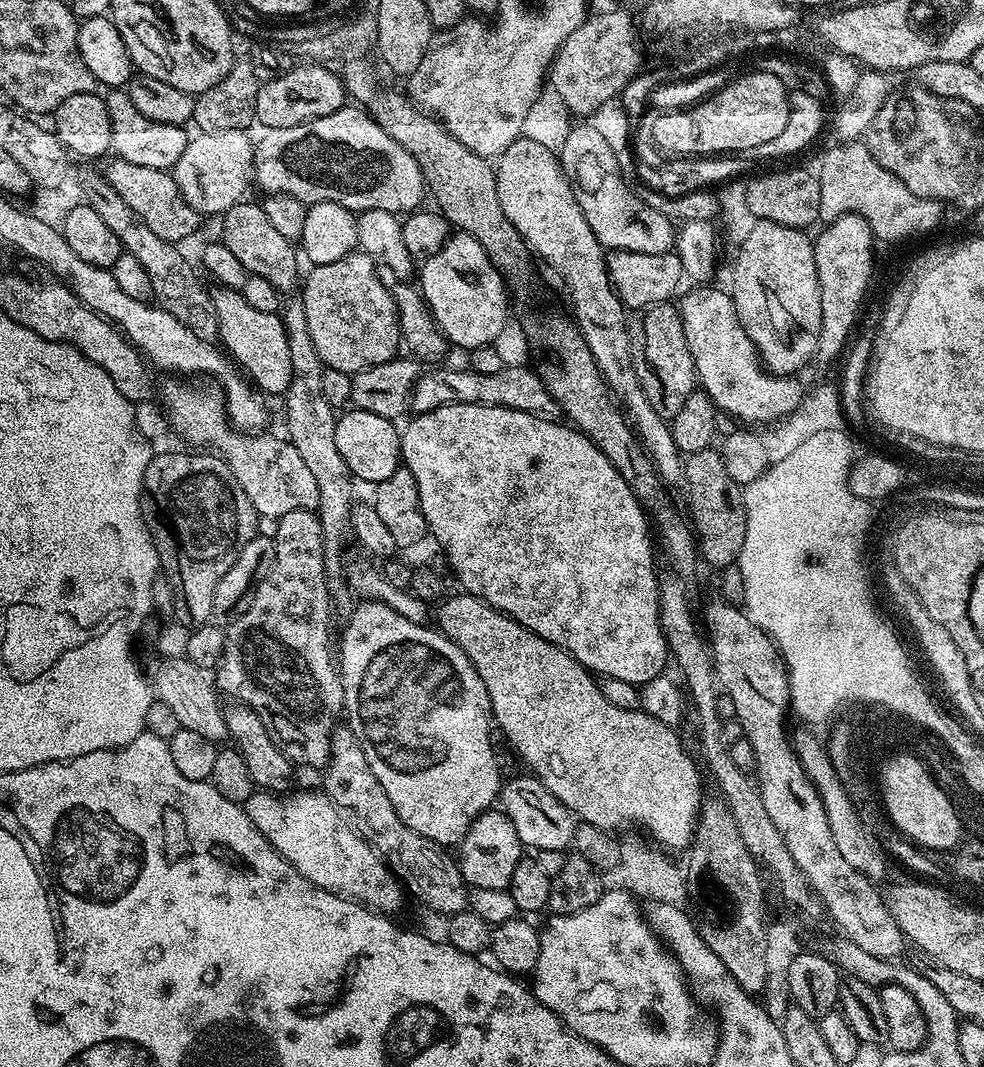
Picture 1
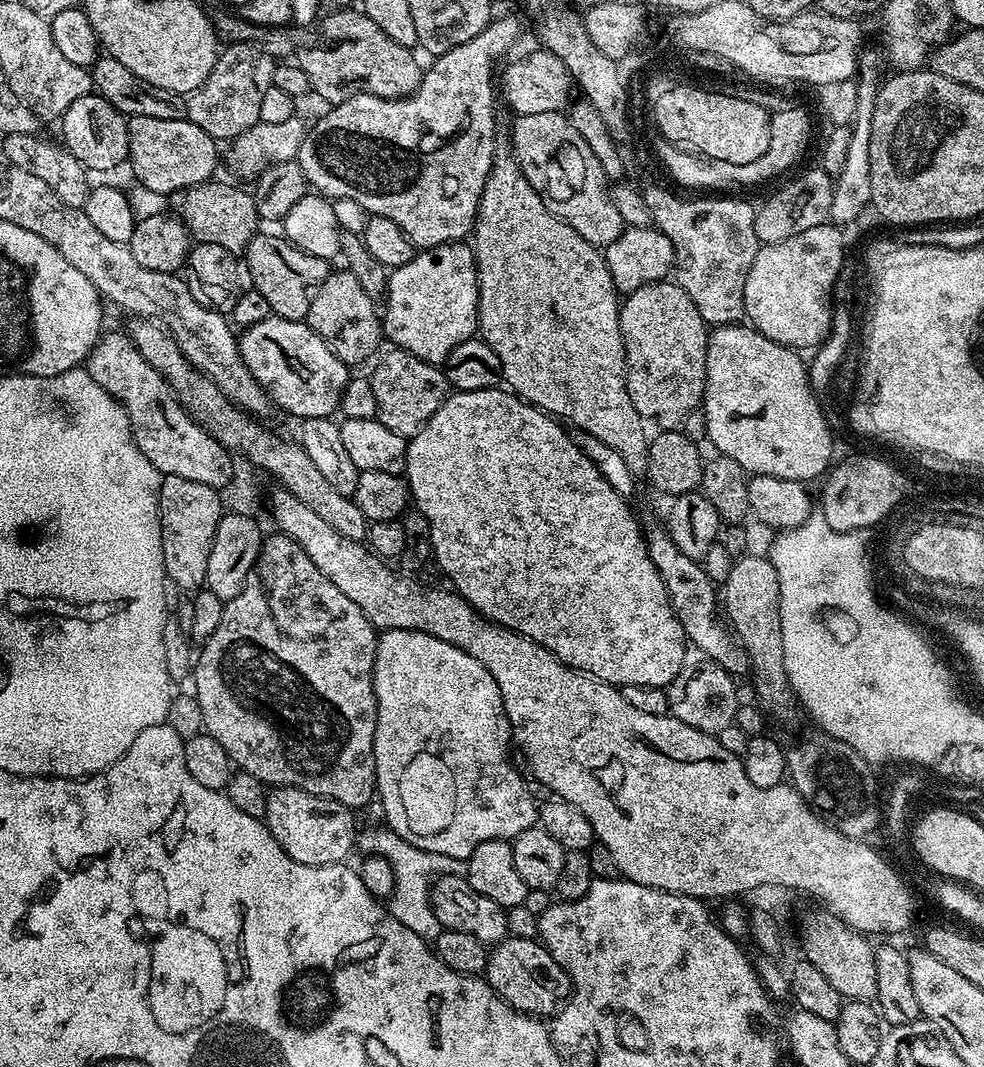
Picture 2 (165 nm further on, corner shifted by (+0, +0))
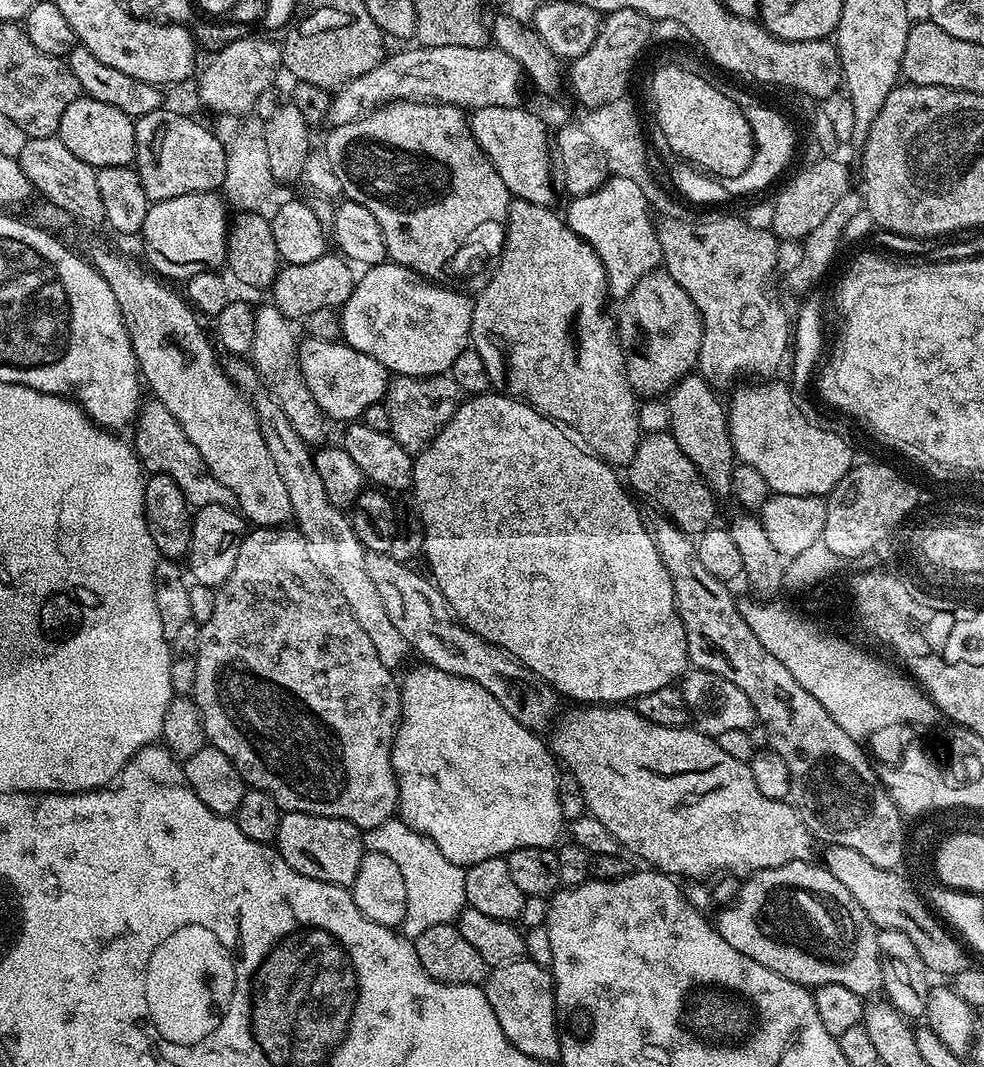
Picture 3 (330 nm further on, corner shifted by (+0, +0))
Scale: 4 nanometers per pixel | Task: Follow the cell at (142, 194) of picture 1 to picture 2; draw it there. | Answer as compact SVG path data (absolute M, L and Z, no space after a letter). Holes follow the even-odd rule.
M213 178L173 195L174 212L188 228L193 241L218 242L218 246L226 246L226 250L240 254L258 231L256 197L251 191L243 192L232 184L219 184L218 180Z

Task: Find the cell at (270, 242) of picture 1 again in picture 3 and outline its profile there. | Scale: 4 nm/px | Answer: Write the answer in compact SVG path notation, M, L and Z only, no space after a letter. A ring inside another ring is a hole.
M326 254L322 258L314 258L314 262L284 264L276 276L276 281L272 283L271 303L293 322L303 321L310 314L314 314L314 310L339 310L344 307L356 285L358 276L352 271L353 265L339 254Z

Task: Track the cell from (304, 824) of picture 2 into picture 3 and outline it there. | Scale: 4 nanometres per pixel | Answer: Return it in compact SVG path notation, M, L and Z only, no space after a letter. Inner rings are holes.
M284 812L278 822L274 847L280 857L298 874L318 882L350 886L355 882L359 863L362 862L364 837L361 829L342 818L330 818L305 812Z

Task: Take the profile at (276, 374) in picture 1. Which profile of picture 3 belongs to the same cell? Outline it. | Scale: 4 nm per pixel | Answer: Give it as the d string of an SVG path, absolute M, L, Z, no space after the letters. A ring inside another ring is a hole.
M304 338L299 341L300 369L314 402L324 411L329 421L356 422L361 419L366 406L381 403L388 389L390 373L370 354L362 354L343 342Z

